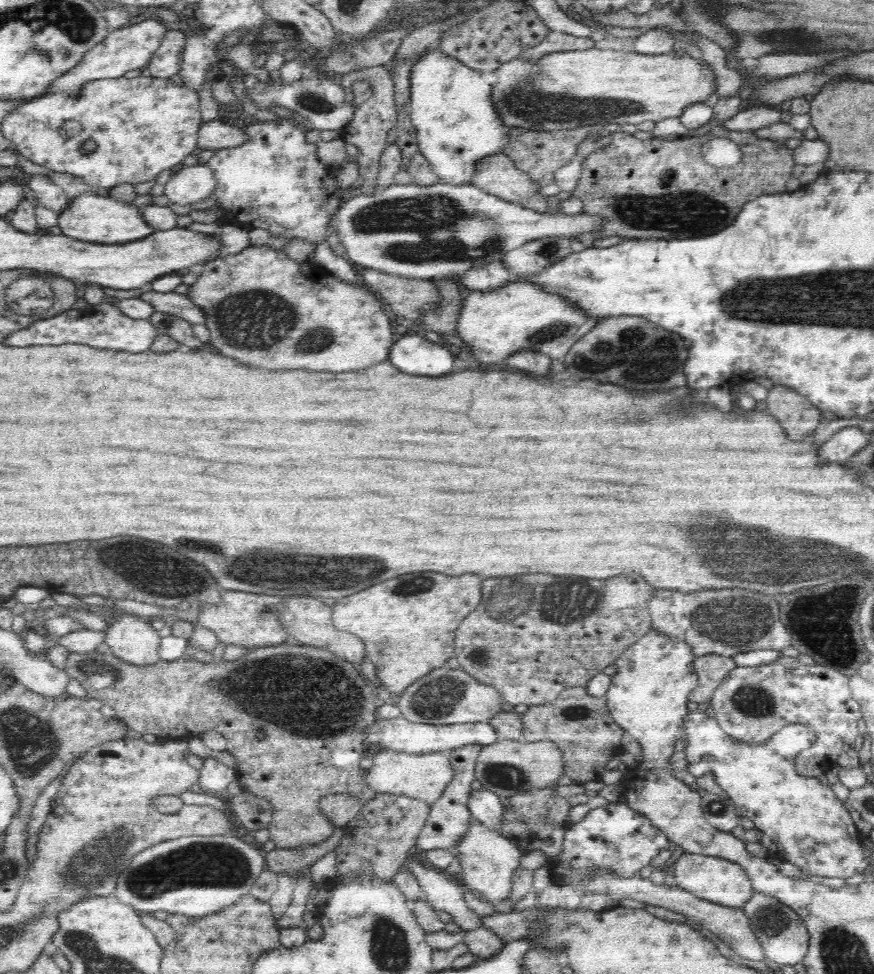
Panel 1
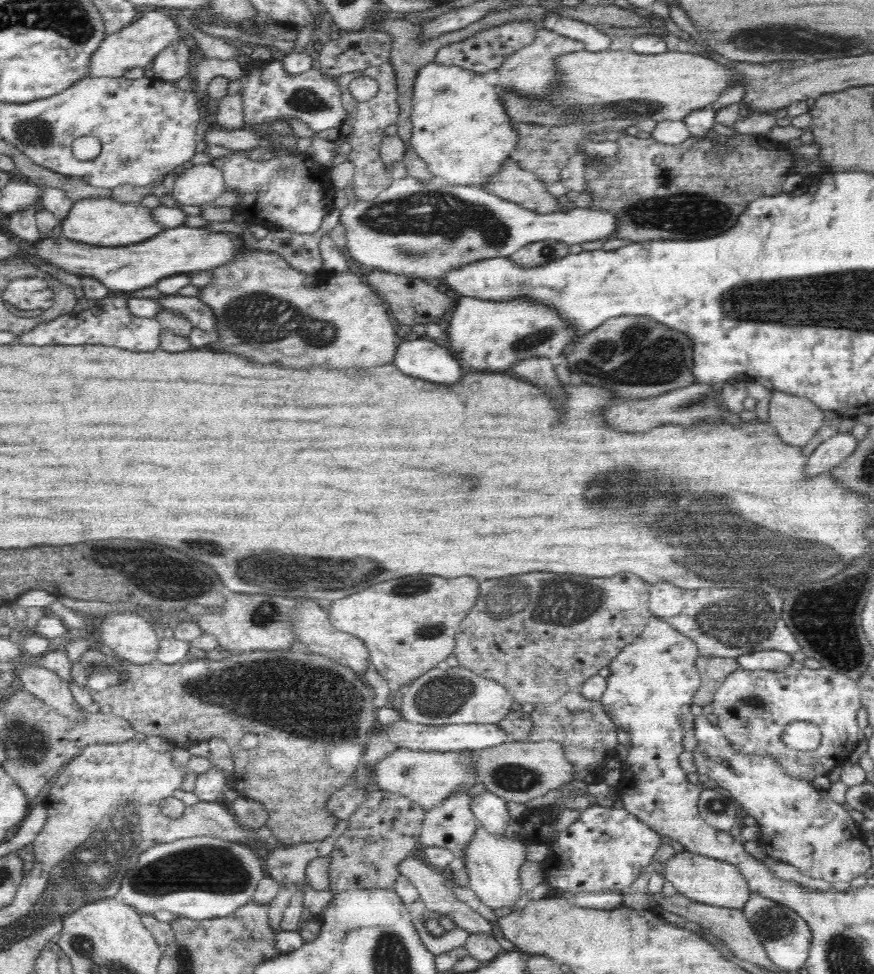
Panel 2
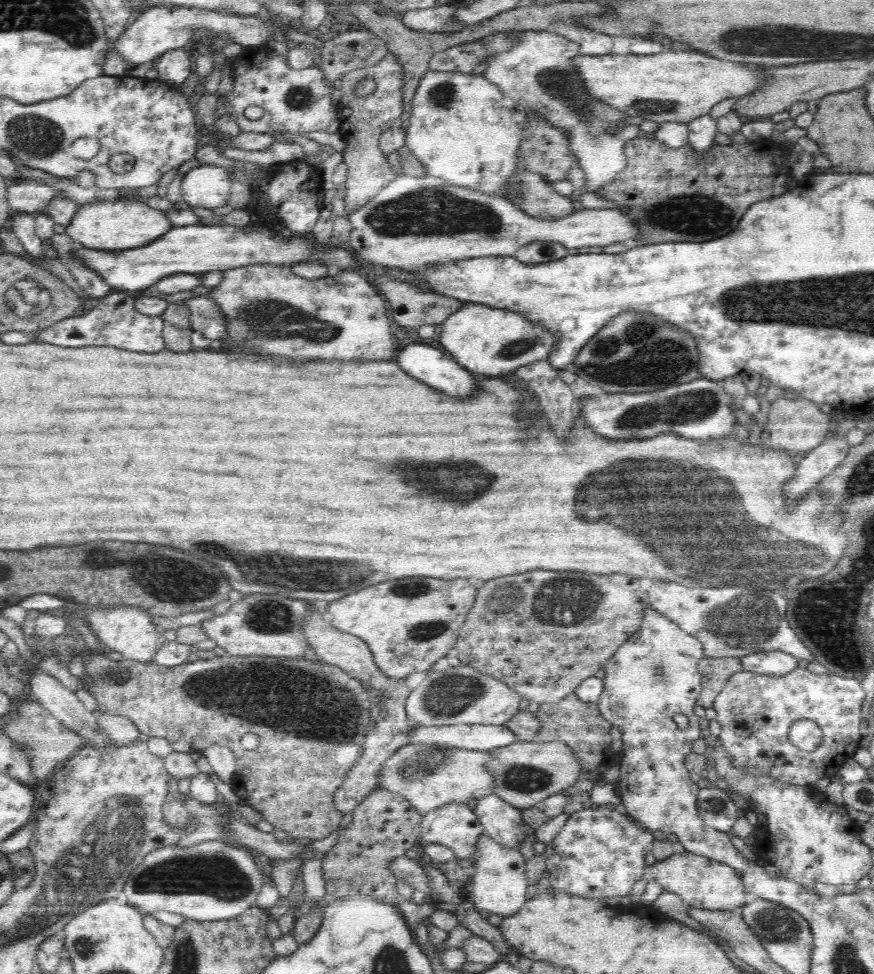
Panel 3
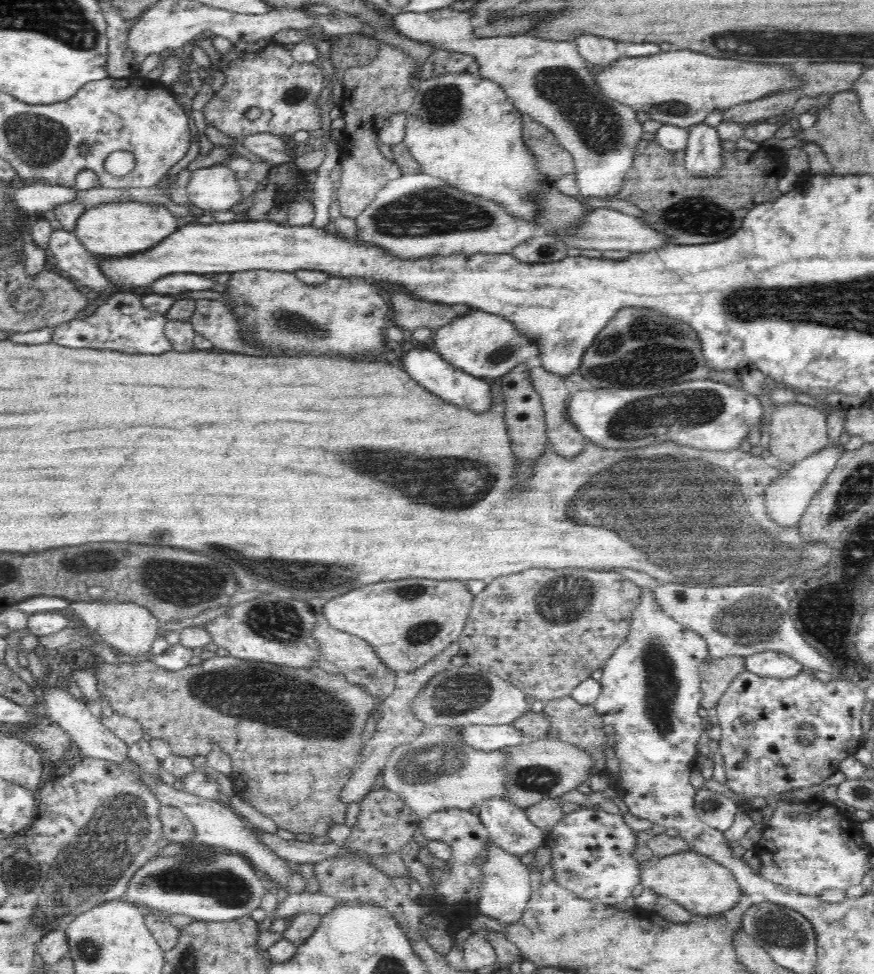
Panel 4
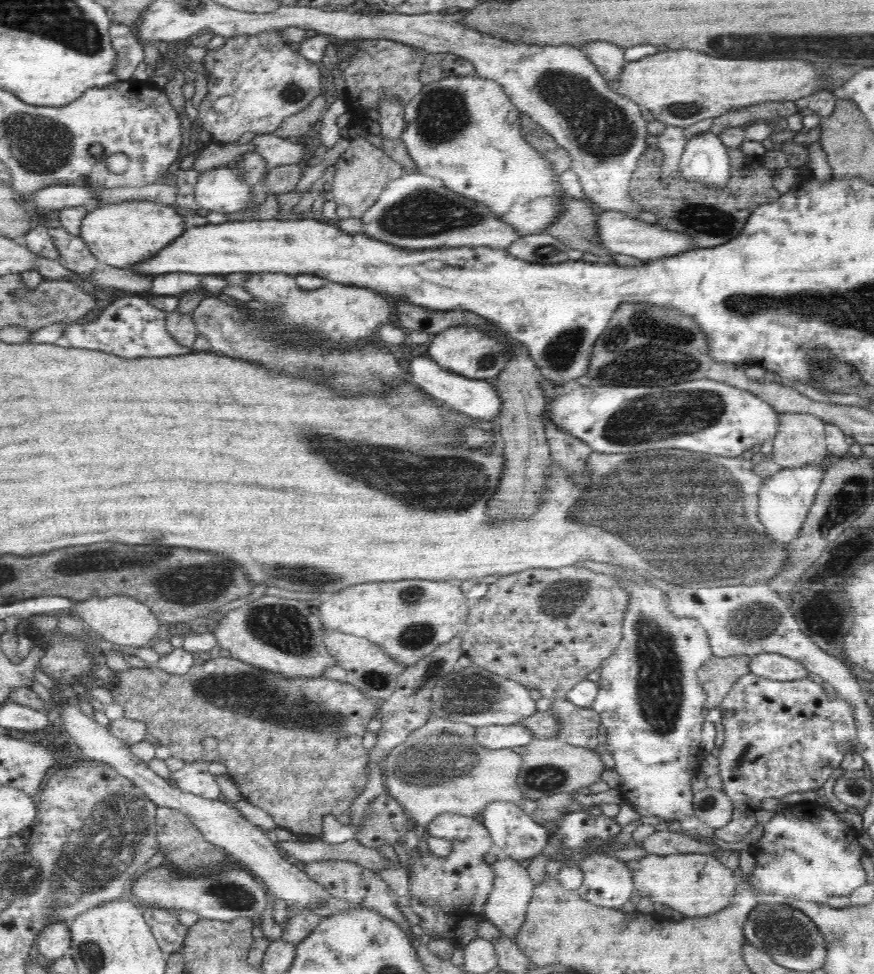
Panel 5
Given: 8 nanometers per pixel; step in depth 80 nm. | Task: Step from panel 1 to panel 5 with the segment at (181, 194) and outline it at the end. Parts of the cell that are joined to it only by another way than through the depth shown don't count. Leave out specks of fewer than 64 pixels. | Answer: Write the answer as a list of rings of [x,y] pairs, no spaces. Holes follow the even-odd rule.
[[[233,164],[228,168],[217,167],[200,172],[194,186],[194,198],[201,208],[222,214],[254,208],[250,205],[250,200],[252,200],[251,187],[240,180],[232,169]]]

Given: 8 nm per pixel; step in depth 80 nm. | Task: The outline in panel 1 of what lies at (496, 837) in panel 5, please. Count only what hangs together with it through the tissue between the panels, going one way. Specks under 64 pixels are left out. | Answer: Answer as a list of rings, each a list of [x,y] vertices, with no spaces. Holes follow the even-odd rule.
[[[486,789],[473,790],[467,807],[475,820],[480,821],[490,830],[497,830],[502,824],[504,806],[500,797]]]

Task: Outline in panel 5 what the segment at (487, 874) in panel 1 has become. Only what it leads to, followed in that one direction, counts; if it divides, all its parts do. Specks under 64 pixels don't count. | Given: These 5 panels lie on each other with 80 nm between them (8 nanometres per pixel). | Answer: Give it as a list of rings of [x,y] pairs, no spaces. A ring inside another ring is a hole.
[[[501,856],[500,859],[489,866],[491,872],[495,875],[487,903],[484,904],[485,918],[496,925],[502,931],[502,934],[512,941],[524,922],[535,887],[526,868],[520,866],[519,863],[512,858]]]

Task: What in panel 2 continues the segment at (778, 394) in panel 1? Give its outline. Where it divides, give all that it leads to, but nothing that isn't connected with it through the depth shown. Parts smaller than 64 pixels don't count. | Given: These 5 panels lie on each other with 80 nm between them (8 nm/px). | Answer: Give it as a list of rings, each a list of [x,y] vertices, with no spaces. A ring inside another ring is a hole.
[[[772,390],[768,421],[780,440],[792,446],[808,444],[822,426],[824,410],[806,397]]]

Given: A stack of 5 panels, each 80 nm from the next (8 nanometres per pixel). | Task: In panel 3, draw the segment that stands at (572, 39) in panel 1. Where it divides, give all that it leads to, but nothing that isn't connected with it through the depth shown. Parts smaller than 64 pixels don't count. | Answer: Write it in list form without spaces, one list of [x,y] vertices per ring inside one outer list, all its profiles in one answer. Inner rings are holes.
[[[550,30],[524,31],[510,50],[488,58],[488,68],[482,74],[499,87],[514,111],[541,114],[542,121],[565,131],[577,165],[584,172],[584,188],[576,190],[577,196],[586,191],[599,192],[600,187],[611,183],[628,164],[624,143],[640,136],[640,126],[620,127],[626,119],[624,113],[586,93],[571,63],[579,52],[580,44]]]

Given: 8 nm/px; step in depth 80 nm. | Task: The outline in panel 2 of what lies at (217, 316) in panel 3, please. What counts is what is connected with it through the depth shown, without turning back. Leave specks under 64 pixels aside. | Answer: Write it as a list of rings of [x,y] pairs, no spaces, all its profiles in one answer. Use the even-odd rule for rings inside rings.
[[[179,294],[164,295],[163,297],[157,296],[158,304],[162,310],[171,310],[172,312],[181,312],[184,318],[187,318],[196,328],[202,329],[206,332],[213,333],[217,330],[217,317],[213,310],[205,303],[202,302],[197,296],[182,296]]]

